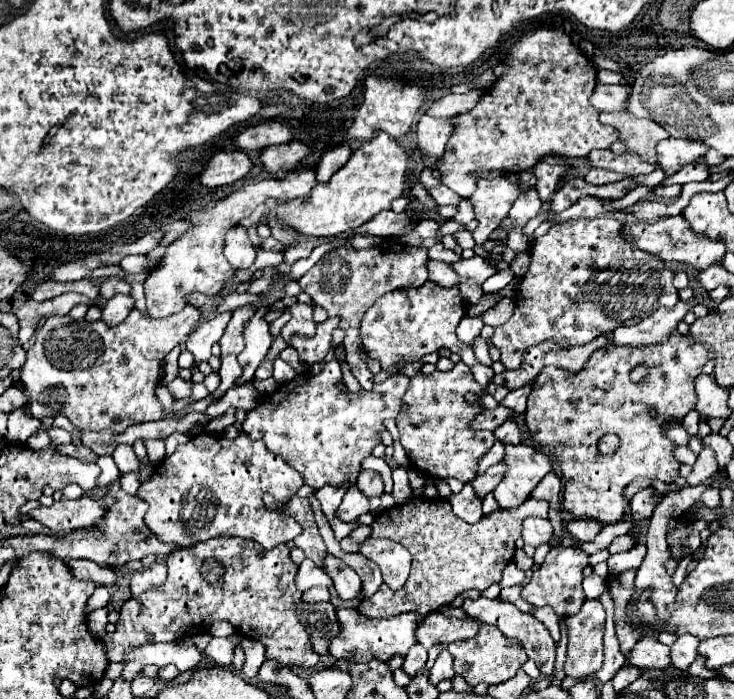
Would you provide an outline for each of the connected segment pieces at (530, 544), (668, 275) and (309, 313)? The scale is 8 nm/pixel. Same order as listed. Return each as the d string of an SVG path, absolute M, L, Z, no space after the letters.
M527 517L523 521L523 541L525 541L525 547L523 551L527 553L527 557L533 557L535 549L541 545L541 543L547 543L553 535L553 527L547 519L541 519L541 517Z
M573 219L555 223L547 235L533 239L529 249L531 263L515 295L515 311L505 325L495 327L493 335L493 345L501 351L501 363L505 369L517 369L525 349L535 343L555 341L585 345L621 325L637 325L637 321L653 315L659 307L673 307L679 301L677 289L673 287L673 271L655 255L637 249L637 245L627 241L621 231L623 223L617 219Z
M295 303L291 309L291 321L281 329L281 337L285 341L289 341L289 337L299 335L299 337L311 337L313 329L315 329L315 321L313 321L313 309L309 305L303 303Z

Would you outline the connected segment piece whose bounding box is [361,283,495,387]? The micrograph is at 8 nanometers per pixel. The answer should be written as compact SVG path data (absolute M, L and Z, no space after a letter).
M425 283L419 289L391 291L381 295L375 301L375 305L365 313L365 319L361 323L361 339L369 355L373 359L379 359L385 371L397 371L401 361L409 361L409 363L419 361L423 355L447 347L451 349L451 353L457 353L467 367L471 367L475 381L487 387L495 375L493 369L483 367L475 359L471 347L461 347L455 333L463 313L465 313L465 303L457 287L445 289L435 283Z

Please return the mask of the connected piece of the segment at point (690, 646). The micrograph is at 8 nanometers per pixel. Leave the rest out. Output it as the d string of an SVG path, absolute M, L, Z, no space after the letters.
M685 633L681 637L677 637L677 641L671 645L671 657L673 657L673 665L681 671L687 671L689 665L695 661L695 657L699 655L697 653L697 647L699 647L699 639Z

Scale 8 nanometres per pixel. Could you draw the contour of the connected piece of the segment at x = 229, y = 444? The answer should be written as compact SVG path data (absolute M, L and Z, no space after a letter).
M239 433L235 439L197 435L189 443L179 445L177 451L165 457L153 471L151 479L143 483L137 495L149 503L145 525L161 537L161 541L177 541L179 547L193 547L211 537L243 537L259 543L263 549L273 549L279 543L295 539L303 529L291 513L269 509L263 503L265 495L271 495L277 503L289 503L305 479L275 453L265 451L263 441L253 441L247 433Z

